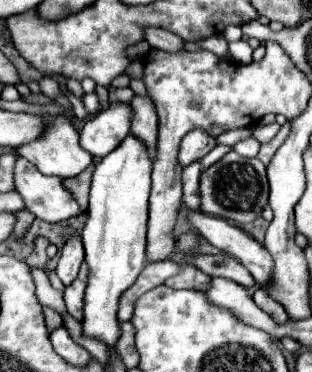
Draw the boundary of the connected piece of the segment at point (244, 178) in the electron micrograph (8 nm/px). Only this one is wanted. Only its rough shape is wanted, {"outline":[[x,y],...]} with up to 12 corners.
{"outline":[[234,150],[200,176],[202,212],[248,224],[268,204],[266,166]]}

